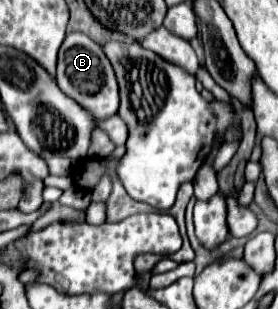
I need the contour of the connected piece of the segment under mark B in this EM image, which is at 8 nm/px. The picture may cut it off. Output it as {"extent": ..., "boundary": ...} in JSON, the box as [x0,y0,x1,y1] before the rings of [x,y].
{"extent":[57,32,119,120],"boundary":[[[81,32],[67,34],[67,38],[59,50],[57,84],[67,96],[71,96],[83,108],[87,108],[97,120],[105,120],[105,118],[117,114],[119,86],[117,86],[117,78],[113,74],[113,66],[111,66],[109,58],[105,58],[103,48]]]}

